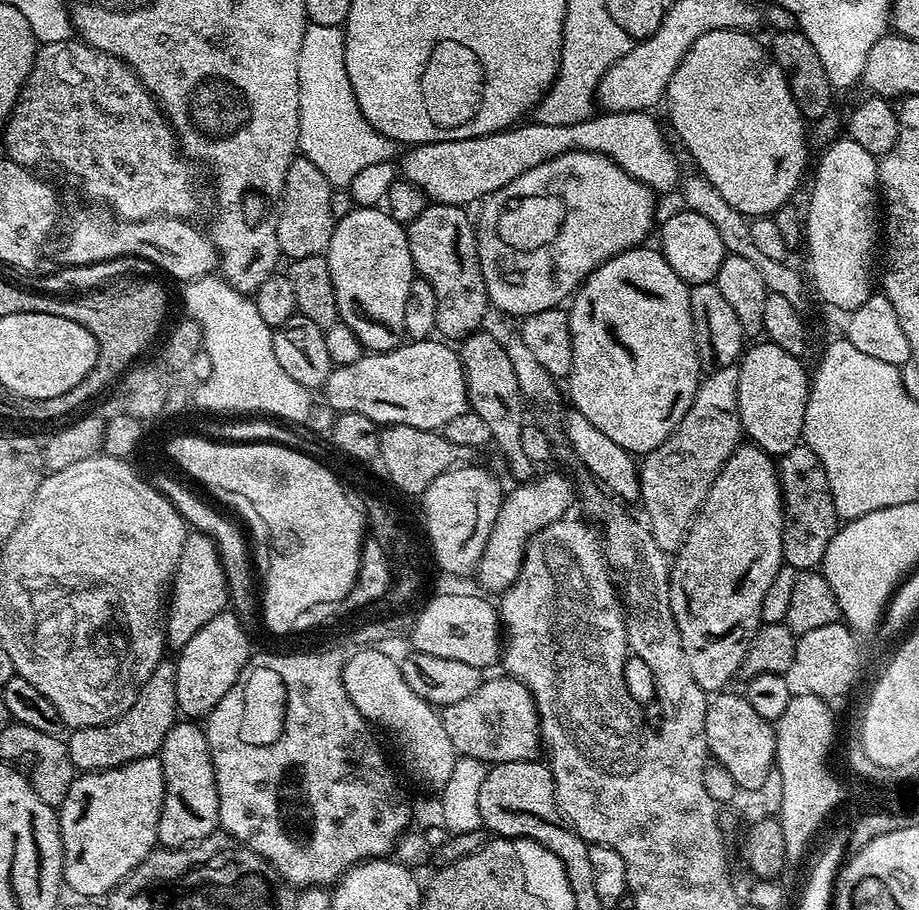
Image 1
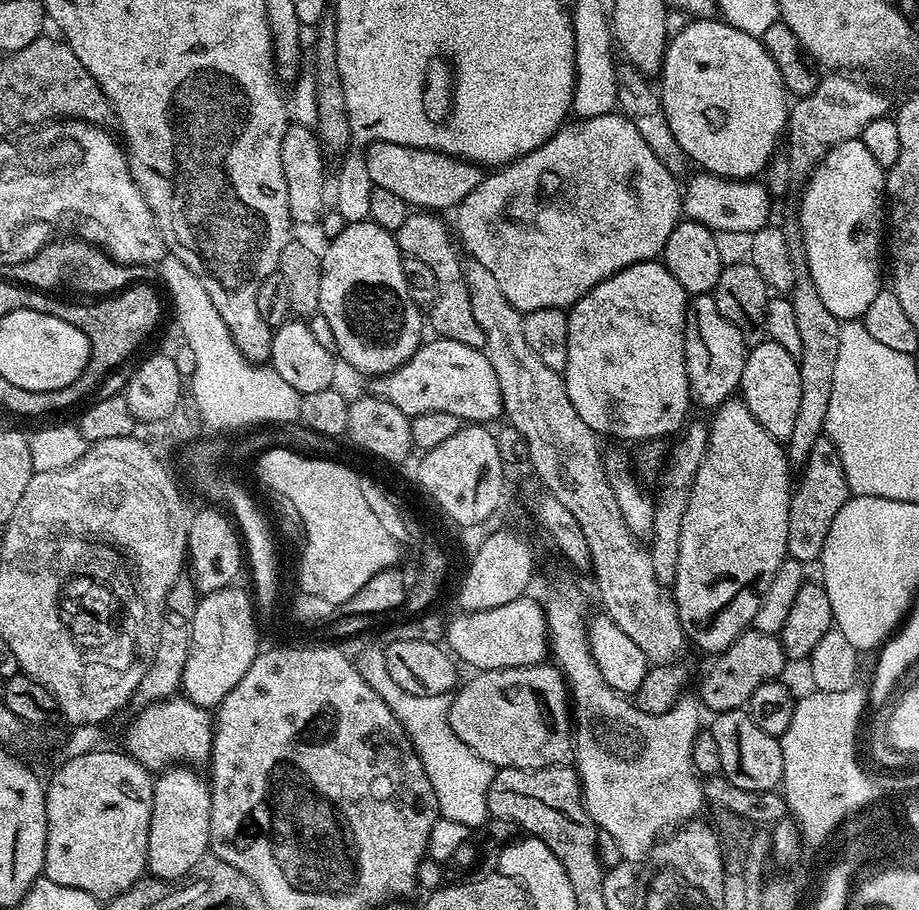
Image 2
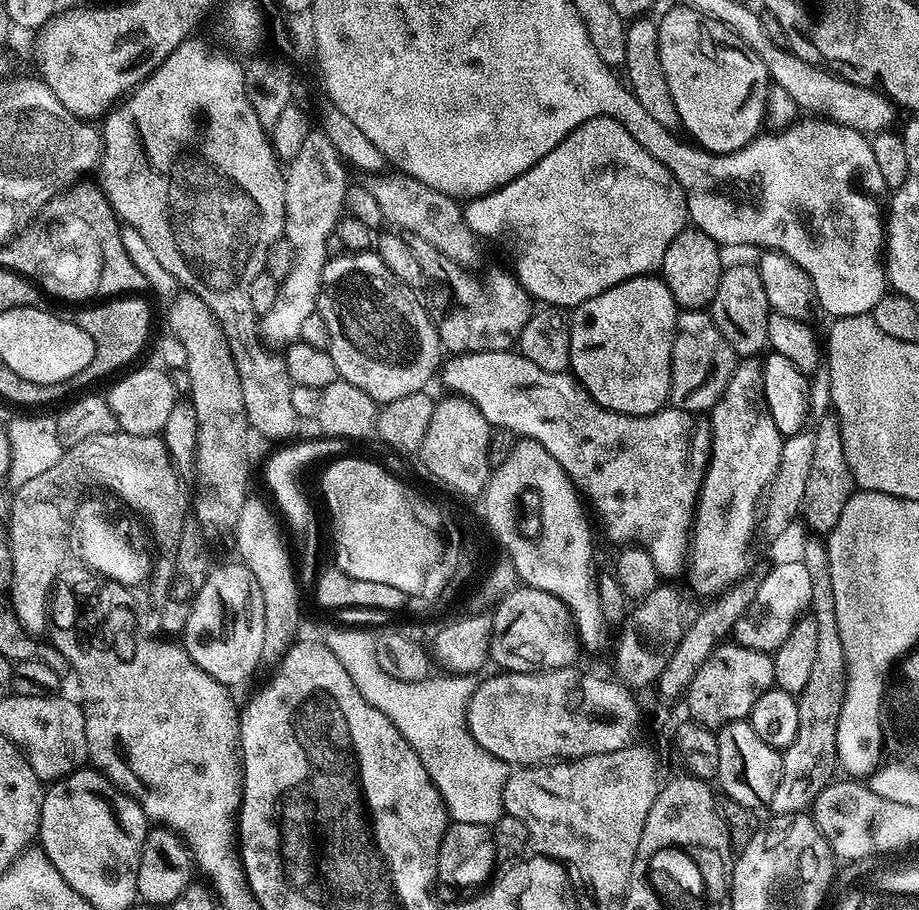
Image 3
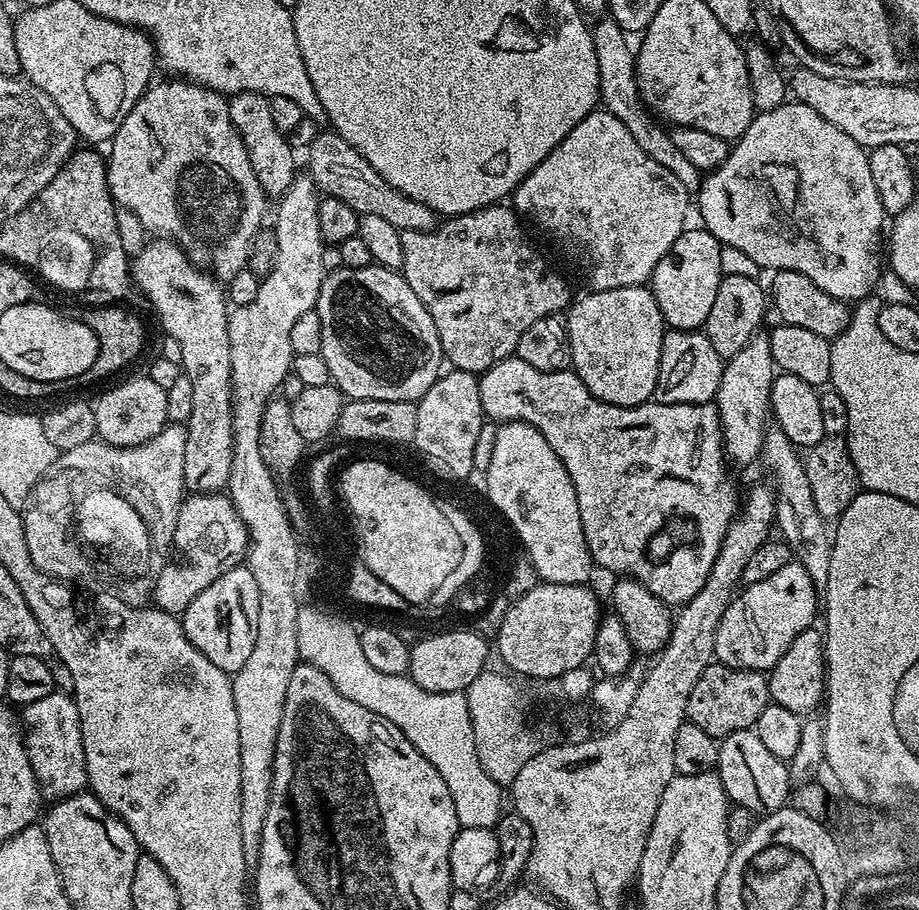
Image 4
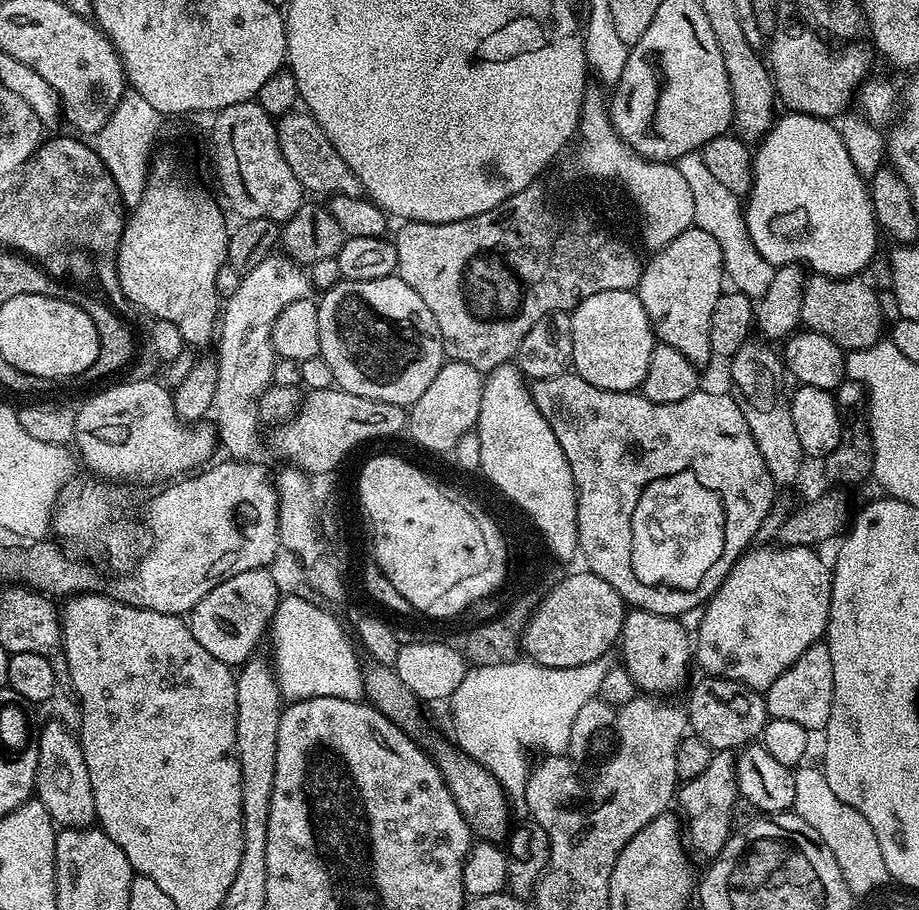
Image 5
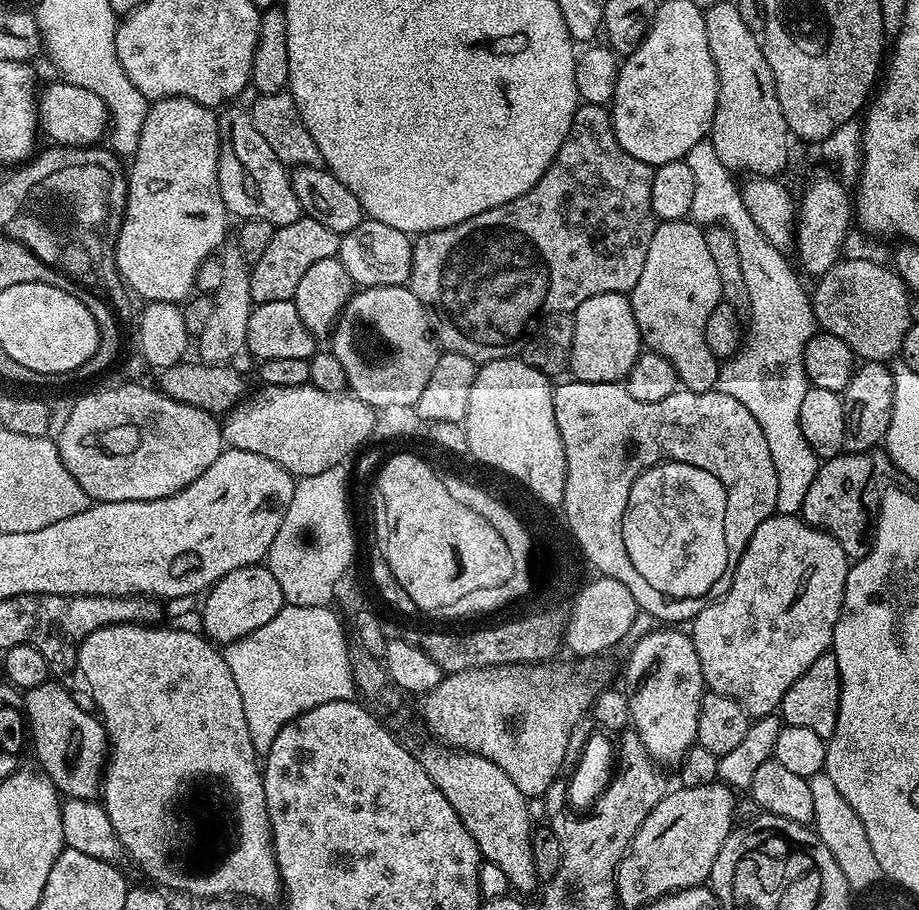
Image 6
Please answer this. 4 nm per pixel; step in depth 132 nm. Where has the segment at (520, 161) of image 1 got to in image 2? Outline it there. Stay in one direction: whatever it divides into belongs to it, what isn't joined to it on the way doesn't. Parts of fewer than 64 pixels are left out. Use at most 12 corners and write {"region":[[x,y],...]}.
{"region":[[371,141],[373,188],[455,210],[486,175],[444,152]]}

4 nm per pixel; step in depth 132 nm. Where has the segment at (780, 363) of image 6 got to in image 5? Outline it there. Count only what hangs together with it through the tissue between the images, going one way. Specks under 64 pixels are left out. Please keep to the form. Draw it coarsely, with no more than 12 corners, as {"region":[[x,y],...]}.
{"region":[[699,151],[678,162],[695,227],[718,242],[731,287],[766,294],[774,265],[754,246],[741,201]]}

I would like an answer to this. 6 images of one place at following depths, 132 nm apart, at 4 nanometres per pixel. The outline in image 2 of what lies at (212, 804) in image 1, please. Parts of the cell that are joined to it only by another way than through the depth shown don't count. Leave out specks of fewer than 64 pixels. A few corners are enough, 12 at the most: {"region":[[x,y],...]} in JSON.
{"region":[[168,766],[152,785],[147,871],[180,882],[210,849],[209,781]]}

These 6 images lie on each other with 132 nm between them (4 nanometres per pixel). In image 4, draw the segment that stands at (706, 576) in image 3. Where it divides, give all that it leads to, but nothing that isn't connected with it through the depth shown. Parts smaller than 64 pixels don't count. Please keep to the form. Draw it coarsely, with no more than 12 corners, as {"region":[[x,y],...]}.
{"region":[[767,331],[727,357],[714,403],[729,461],[759,457],[774,365]]}

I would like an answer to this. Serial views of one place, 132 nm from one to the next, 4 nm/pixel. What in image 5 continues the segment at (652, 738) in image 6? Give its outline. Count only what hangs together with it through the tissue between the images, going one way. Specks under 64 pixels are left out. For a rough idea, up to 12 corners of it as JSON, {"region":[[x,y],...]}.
{"region":[[625,615],[622,664],[641,693],[689,683],[679,619]]}

